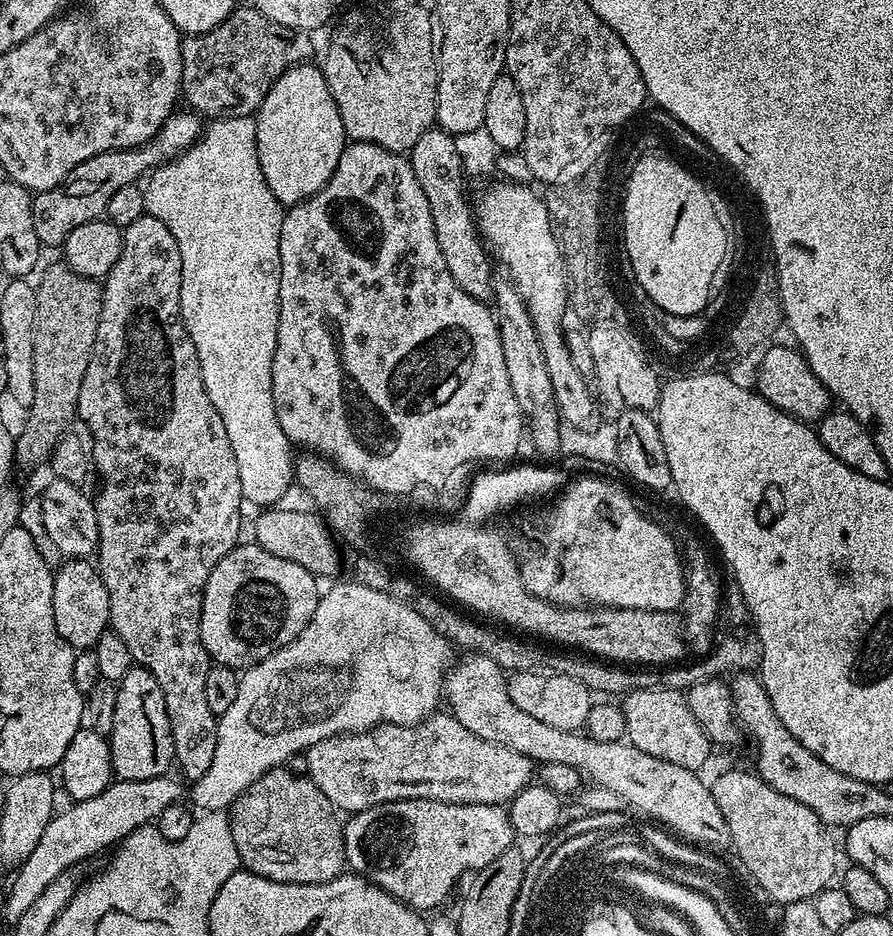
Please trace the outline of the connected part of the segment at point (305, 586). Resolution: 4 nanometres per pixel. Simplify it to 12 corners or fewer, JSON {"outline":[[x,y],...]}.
{"outline":[[255,542],[210,574],[202,646],[253,668],[308,625],[317,577]]}

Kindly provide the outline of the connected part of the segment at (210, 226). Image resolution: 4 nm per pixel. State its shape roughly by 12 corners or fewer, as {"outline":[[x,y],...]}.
{"outline":[[252,116],[147,177],[250,505],[293,481],[272,393],[285,209]]}

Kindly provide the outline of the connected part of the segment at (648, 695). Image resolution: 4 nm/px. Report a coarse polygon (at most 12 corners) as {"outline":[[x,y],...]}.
{"outline":[[683,691],[623,697],[627,743],[699,773],[714,751]]}

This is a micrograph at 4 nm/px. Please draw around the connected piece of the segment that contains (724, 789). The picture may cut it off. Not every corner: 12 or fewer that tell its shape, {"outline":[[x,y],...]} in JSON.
{"outline":[[752,770],[710,787],[731,847],[774,903],[833,883],[818,814]]}

